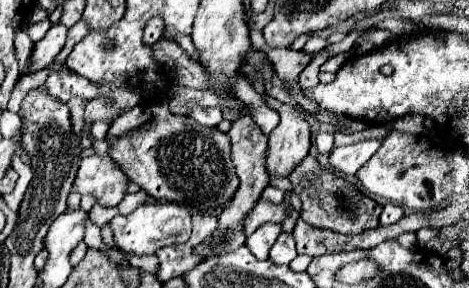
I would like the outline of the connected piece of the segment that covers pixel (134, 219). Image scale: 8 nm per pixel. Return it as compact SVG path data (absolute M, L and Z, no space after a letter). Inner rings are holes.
M147 203L137 207L129 215L113 217L109 225L113 229L113 239L119 249L143 255L143 253L155 253L157 249L173 243L185 243L191 235L191 213L173 203Z

